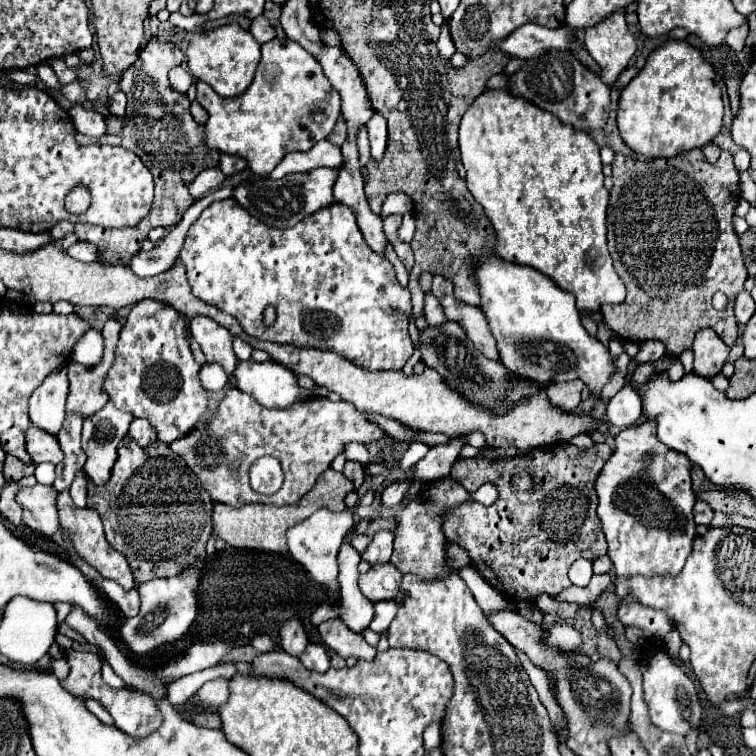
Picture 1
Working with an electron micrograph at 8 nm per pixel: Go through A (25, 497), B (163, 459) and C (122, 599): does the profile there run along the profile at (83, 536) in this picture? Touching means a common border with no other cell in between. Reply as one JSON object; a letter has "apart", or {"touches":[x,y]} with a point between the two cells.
{"A":{"touches":[57,511]},"B":{"touches":[111,545]},"C":{"touches":[117,583]}}

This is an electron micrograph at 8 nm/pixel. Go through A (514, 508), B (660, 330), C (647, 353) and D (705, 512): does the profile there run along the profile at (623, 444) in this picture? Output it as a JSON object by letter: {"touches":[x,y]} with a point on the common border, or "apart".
{"A":{"touches":[597,500]},"B":"apart","C":"apart","D":{"touches":[692,513]}}

